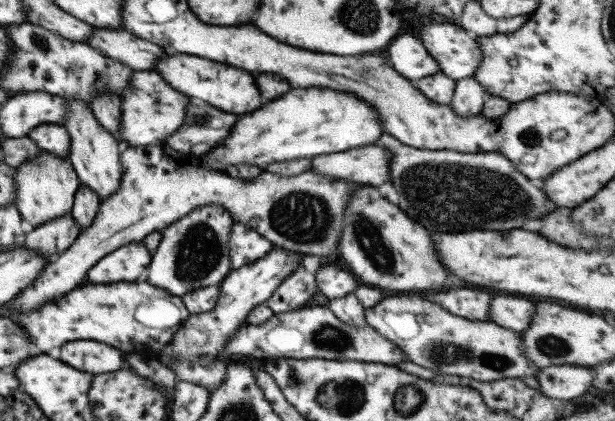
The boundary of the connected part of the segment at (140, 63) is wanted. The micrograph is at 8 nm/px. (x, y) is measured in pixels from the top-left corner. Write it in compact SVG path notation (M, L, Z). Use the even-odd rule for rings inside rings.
M97 29L87 39L87 44L99 50L103 56L111 57L129 66L132 70L153 70L153 67L168 55L167 49L135 37L125 29Z

